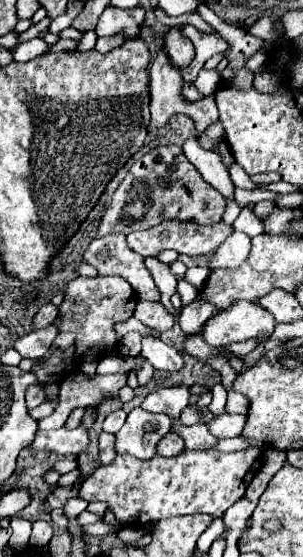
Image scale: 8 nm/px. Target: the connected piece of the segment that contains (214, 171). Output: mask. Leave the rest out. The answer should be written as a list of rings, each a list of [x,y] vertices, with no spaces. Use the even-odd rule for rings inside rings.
[[[189,137],[183,141],[183,153],[197,167],[207,185],[211,185],[223,197],[235,201],[235,185],[231,183],[227,165],[217,151],[207,151],[201,147],[197,137]]]

